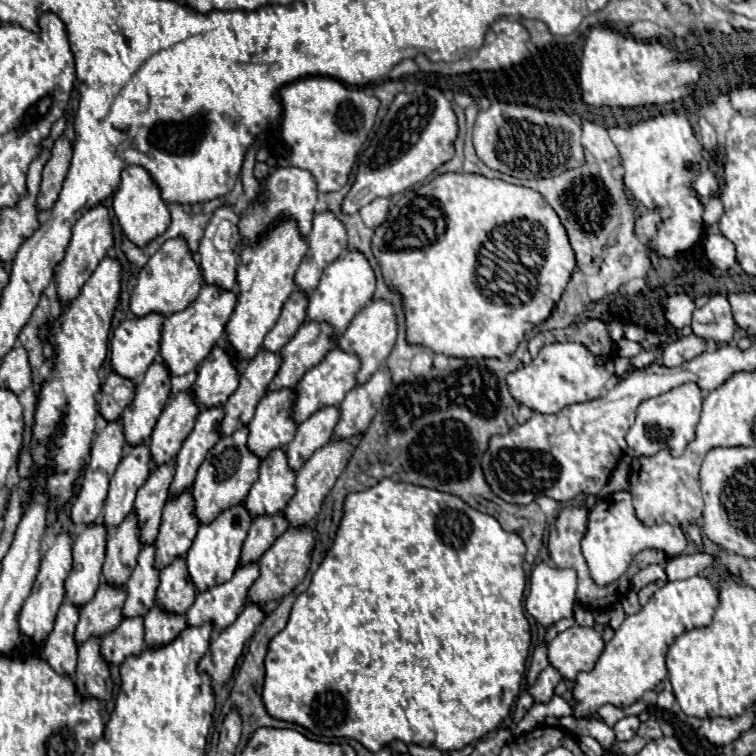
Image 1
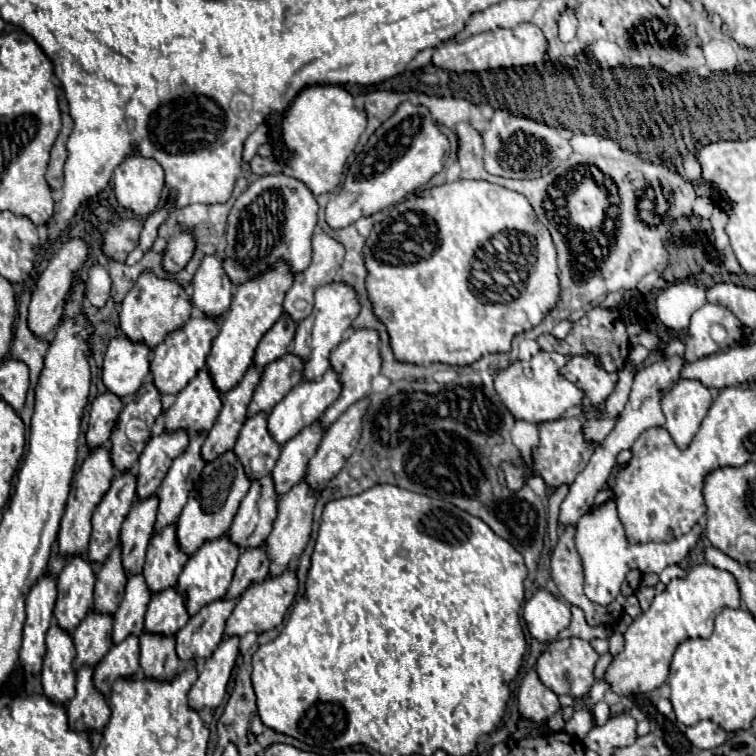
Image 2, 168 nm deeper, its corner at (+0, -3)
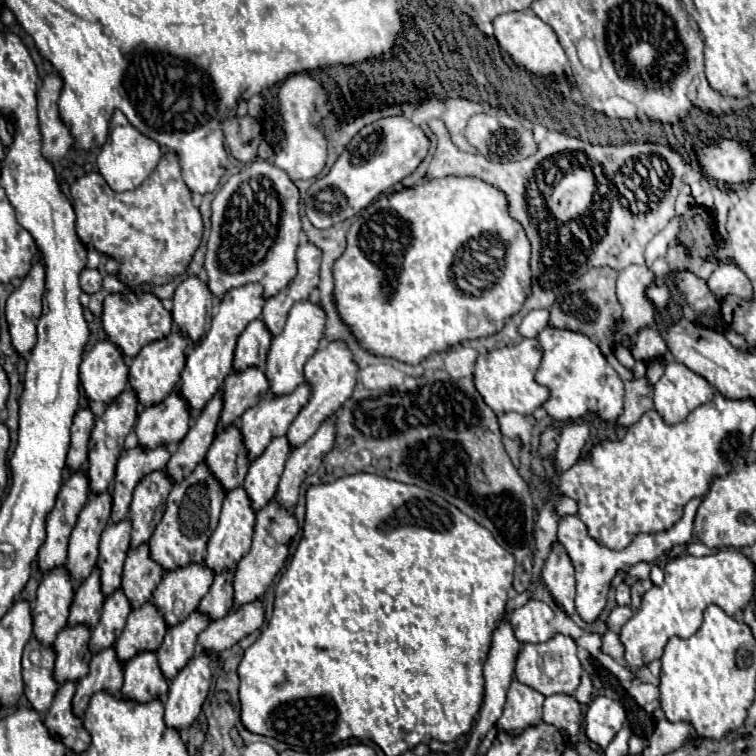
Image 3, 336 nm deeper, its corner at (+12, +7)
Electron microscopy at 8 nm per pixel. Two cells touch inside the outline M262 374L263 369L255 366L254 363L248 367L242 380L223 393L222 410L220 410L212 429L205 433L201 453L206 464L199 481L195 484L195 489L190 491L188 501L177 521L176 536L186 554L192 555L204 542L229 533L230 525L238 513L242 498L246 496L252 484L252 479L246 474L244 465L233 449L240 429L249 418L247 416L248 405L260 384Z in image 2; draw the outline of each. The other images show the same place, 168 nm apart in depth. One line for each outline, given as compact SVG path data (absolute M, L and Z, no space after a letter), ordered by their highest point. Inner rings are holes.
M253 363L248 371L236 386L223 393L223 406L212 426L211 430L205 433L201 453L205 462L210 462L219 454L234 449L240 429L246 422L248 405L252 401L252 395L256 390L263 369Z
M233 449L206 462L199 481L195 484L195 489L190 491L188 501L177 521L176 536L186 554L192 555L204 542L229 533L242 498L248 493L251 484L252 479L246 474L244 465Z

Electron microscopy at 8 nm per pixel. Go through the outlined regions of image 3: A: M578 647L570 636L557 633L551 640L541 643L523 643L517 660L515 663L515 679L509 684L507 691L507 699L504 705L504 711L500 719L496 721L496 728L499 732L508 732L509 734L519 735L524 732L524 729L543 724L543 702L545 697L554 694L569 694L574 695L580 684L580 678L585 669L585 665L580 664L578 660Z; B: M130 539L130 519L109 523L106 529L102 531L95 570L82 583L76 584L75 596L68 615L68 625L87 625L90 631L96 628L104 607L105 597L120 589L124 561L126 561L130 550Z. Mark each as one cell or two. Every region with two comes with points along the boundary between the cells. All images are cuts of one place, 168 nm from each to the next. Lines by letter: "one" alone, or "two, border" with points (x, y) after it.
A: two, border (515, 679), (529, 685), (545, 696)
B: two, border (95, 569), (98, 570), (99, 586), (105, 596)

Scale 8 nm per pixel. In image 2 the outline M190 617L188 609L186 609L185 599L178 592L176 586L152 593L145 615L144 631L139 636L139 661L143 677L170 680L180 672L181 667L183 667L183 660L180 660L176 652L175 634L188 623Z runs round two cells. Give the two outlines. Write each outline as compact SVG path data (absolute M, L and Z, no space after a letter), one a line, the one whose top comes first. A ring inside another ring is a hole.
M176 586L152 593L145 615L144 631L154 634L175 635L188 619L185 599Z
M143 631L139 636L139 643L139 661L143 677L170 680L180 672L183 660L180 660L176 652L175 635Z

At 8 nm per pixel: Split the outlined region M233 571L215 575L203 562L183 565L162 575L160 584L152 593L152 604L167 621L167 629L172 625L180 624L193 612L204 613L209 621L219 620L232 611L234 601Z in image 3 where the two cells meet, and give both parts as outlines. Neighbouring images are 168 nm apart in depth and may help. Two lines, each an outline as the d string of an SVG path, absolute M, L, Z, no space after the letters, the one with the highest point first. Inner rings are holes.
M203 562L183 565L162 575L151 601L163 613L167 629L195 612L214 578L215 574Z
M233 571L215 575L208 594L202 598L196 612L204 613L209 621L219 620L232 611L234 601Z

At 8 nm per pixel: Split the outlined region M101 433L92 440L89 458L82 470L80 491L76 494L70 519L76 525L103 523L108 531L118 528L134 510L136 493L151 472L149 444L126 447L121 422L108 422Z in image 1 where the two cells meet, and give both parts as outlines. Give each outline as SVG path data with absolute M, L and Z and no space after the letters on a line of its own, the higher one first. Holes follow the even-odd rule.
M119 420L108 422L105 428L101 433L95 435L94 440L92 440L89 458L87 458L81 473L82 487L80 487L80 491L76 494L76 498L71 505L70 519L76 525L88 526L100 523L110 479L113 477L123 457L123 452L126 450L121 422Z
M149 444L126 447L118 467L110 479L100 523L108 531L118 528L134 510L136 493L151 472Z

